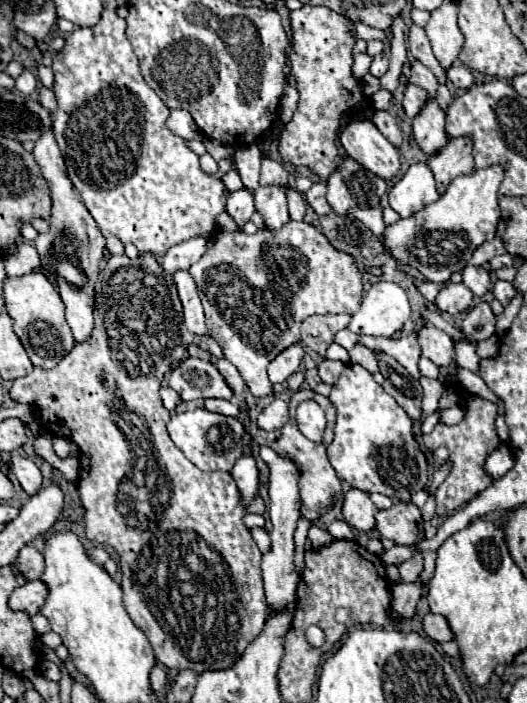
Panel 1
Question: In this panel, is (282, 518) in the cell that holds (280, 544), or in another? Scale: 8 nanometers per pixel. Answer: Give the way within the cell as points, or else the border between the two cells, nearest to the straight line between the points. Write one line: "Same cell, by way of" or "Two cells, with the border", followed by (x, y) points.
Same cell, by way of (276, 537)

